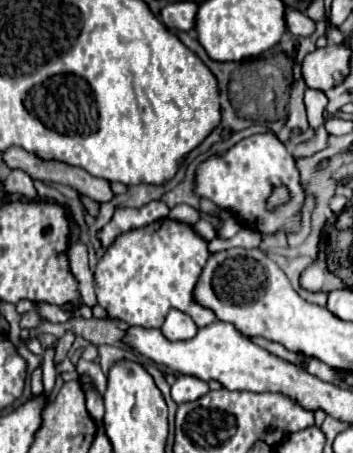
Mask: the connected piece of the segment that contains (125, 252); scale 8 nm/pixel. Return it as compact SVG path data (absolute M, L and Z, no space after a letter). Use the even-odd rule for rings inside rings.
M160 219L148 227L128 231L106 249L98 261L94 279L98 285L98 305L102 305L110 317L122 319L128 325L138 327L160 327L172 303L188 313L198 327L208 327L216 321L212 311L200 307L192 299L192 289L198 275L210 257L206 241L194 233L186 223Z

